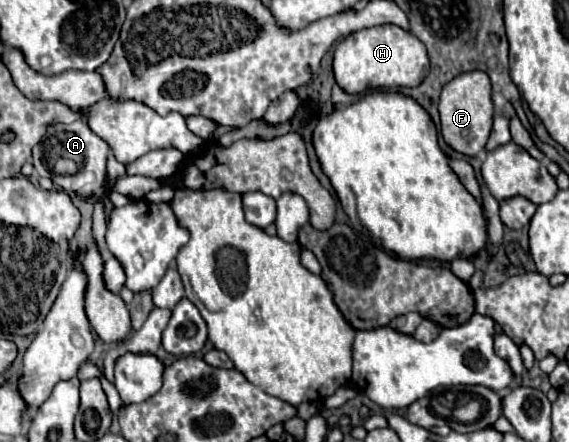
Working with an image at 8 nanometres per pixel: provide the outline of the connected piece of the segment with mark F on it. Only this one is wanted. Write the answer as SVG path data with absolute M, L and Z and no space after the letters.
M469 71L449 81L441 93L439 115L441 115L441 133L445 143L451 145L457 153L463 153L467 157L477 157L485 149L491 123L493 123L493 101L491 101L489 77L481 71Z

